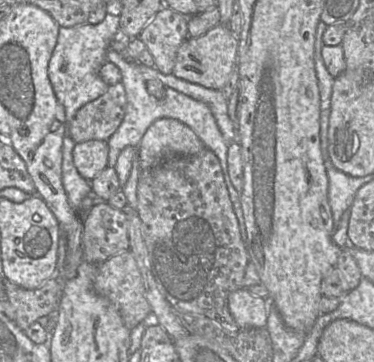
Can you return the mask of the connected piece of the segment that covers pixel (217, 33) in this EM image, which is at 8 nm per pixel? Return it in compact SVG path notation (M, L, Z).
M219 23L199 37L188 37L179 47L173 75L206 88L222 91L237 64L238 38Z

